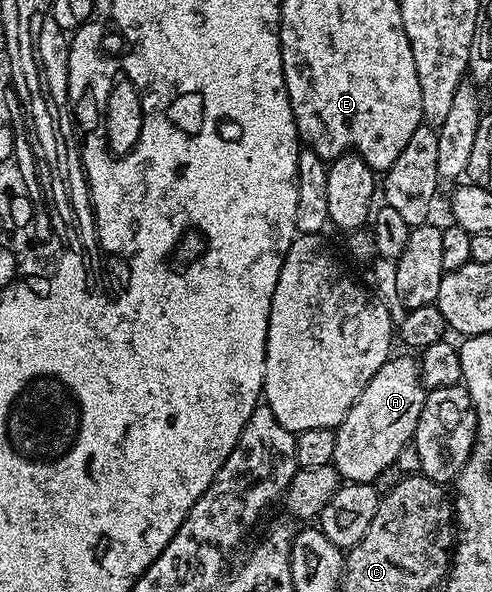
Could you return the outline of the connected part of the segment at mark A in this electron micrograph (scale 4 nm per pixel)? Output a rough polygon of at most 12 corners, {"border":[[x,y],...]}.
{"border":[[415,358],[382,364],[336,426],[343,482],[377,482],[414,440]]}

